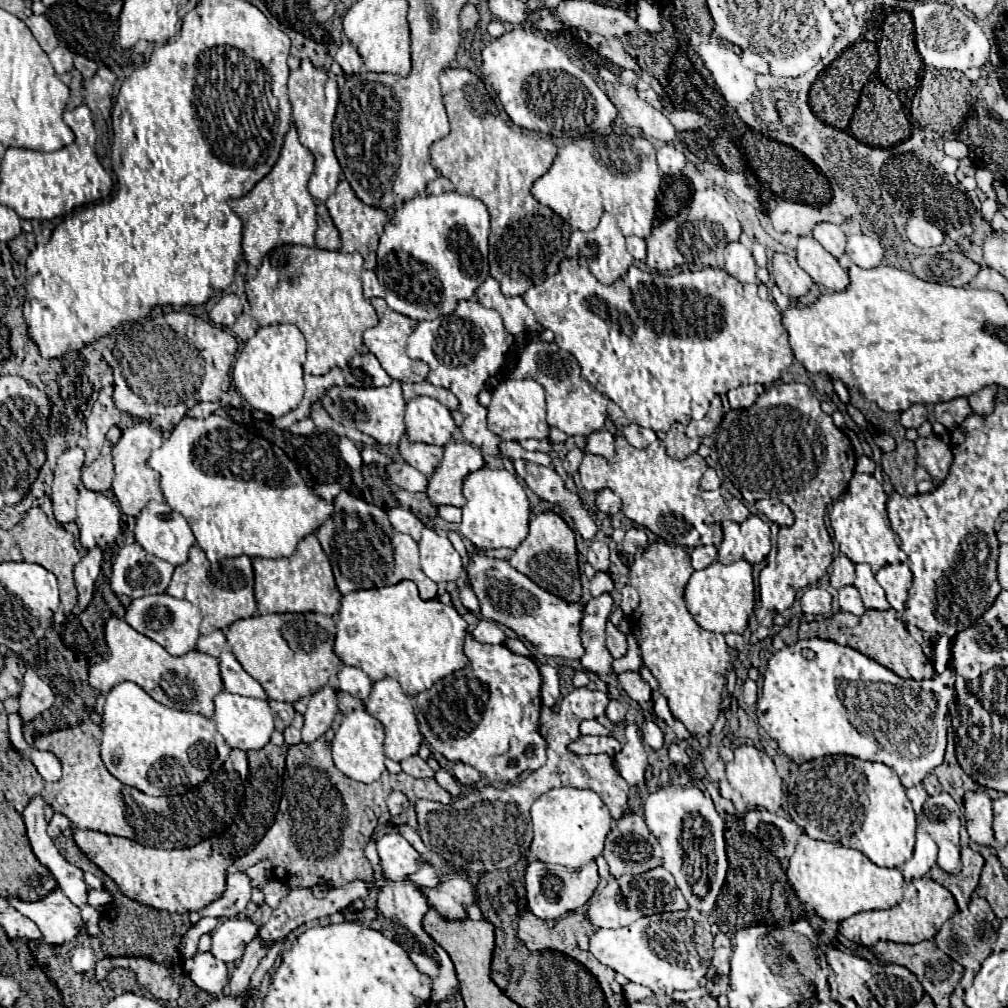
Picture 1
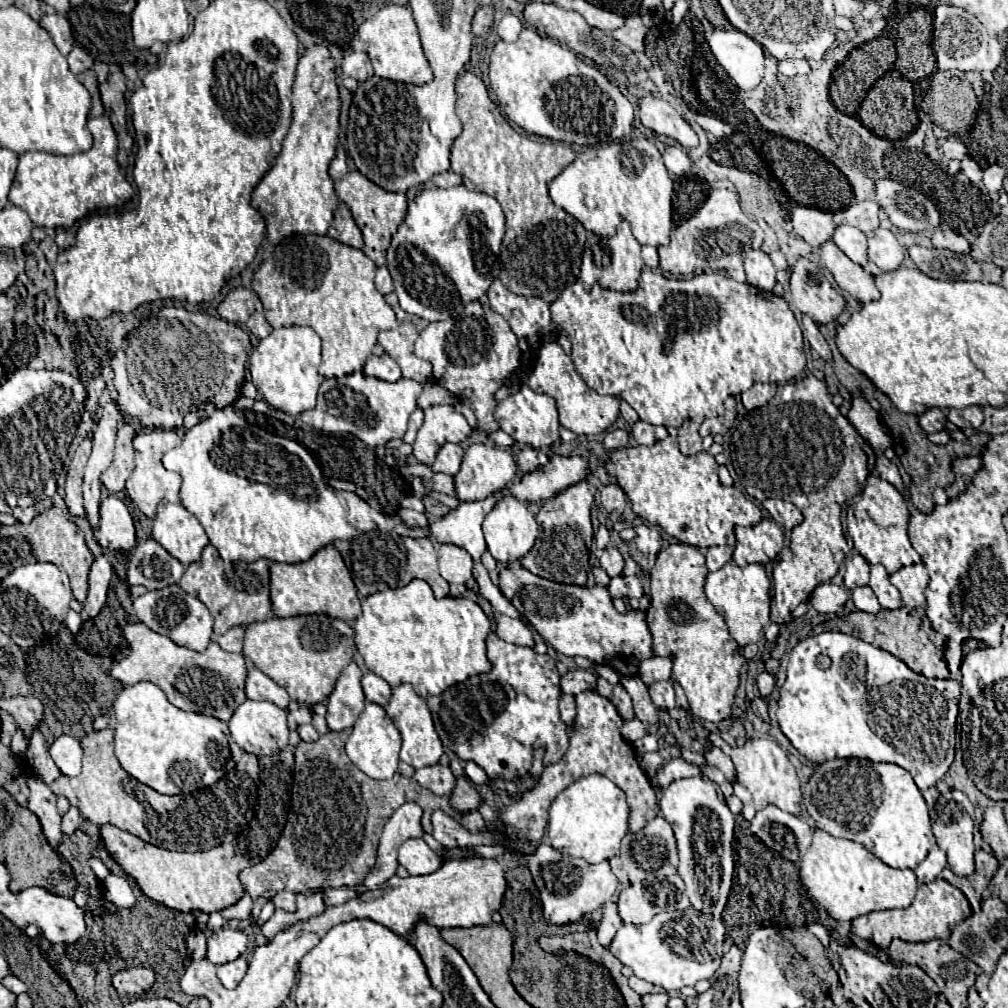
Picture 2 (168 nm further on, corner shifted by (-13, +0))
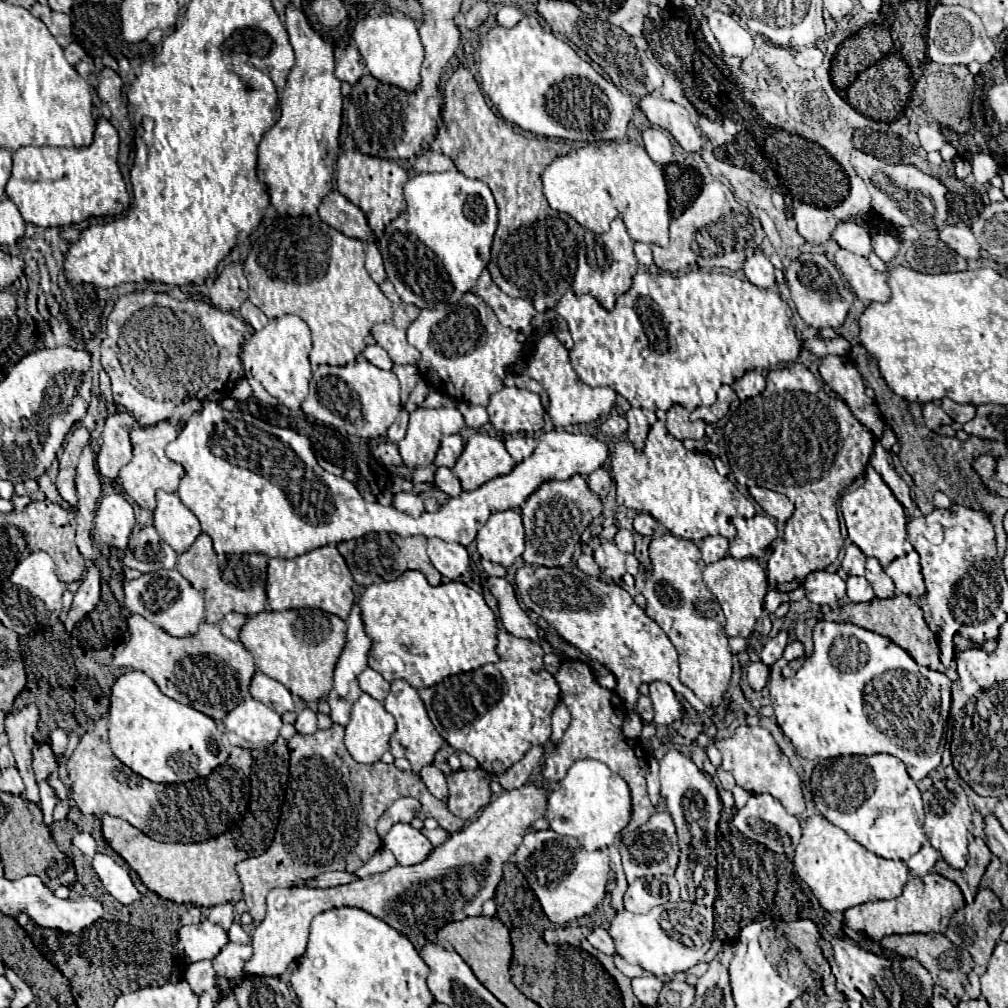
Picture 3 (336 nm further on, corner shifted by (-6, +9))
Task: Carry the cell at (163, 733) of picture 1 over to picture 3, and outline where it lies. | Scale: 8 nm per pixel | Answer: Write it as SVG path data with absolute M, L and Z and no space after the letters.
M126 671L112 685L110 695L110 747L112 753L134 773L154 781L154 783L186 783L194 777L206 777L212 769L222 765L228 759L228 751L224 747L222 727L210 719L208 715L182 705L170 697L166 697L158 685L142 671Z

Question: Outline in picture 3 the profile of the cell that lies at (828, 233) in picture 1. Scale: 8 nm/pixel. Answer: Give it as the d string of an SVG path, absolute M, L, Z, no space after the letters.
M844 221L838 223L838 227L832 233L832 239L846 251L852 251L856 255L868 257L870 253L870 233L866 227L854 223L854 221Z

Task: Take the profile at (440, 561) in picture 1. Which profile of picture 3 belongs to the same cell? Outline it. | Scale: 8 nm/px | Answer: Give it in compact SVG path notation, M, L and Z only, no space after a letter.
M428 539L428 557L432 565L448 579L456 581L470 567L468 551L460 543L446 543L442 539Z

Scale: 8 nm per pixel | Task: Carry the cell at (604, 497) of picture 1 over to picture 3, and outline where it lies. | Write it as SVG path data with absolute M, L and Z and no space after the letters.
M596 469L596 471L588 477L588 487L590 487L600 499L604 499L604 497L610 493L610 489L612 489L612 477L608 475L606 469Z

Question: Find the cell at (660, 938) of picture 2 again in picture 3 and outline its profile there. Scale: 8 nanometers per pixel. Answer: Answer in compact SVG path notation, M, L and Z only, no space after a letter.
M678 901L676 905L654 907L646 915L622 911L612 919L608 933L614 939L616 953L628 963L636 963L656 977L672 977L674 973L682 973L704 959L712 943L712 931L712 909L702 905L688 905L688 901Z

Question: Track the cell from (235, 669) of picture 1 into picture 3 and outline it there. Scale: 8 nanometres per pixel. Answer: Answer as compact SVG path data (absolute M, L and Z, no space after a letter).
M256 671L254 677L252 677L250 695L252 695L254 699L270 705L270 707L272 707L276 713L280 713L280 715L282 715L284 711L292 711L292 709L294 709L294 701L292 701L290 691L288 691L282 683L270 679L268 675L264 675L264 673L260 673L260 671Z

